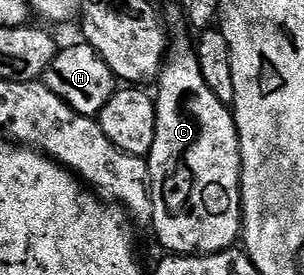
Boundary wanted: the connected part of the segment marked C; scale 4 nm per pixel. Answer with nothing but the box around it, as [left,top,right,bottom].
[148,34,242,256]

